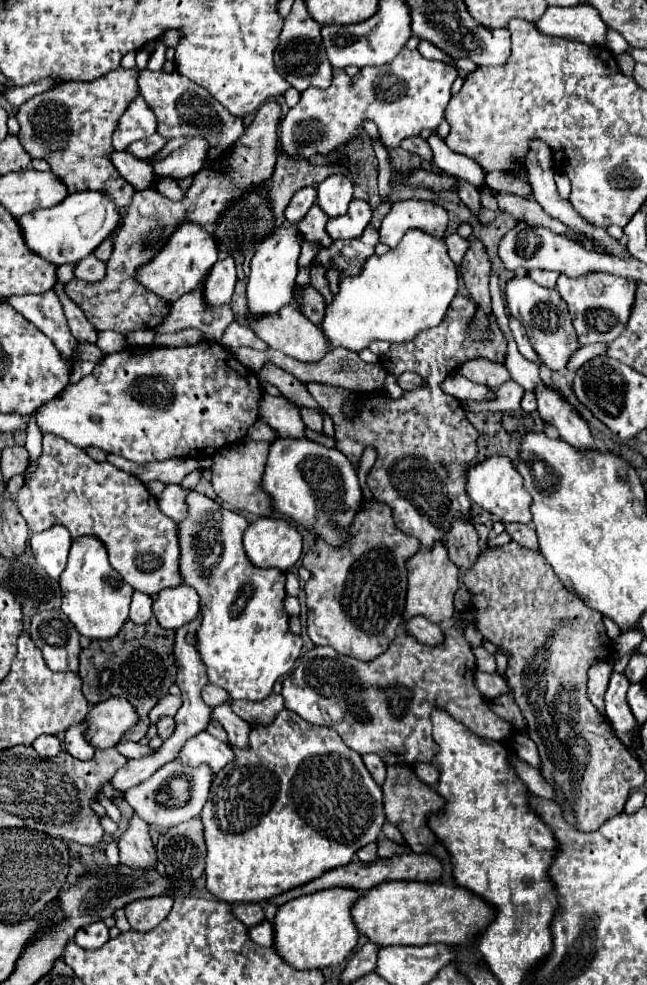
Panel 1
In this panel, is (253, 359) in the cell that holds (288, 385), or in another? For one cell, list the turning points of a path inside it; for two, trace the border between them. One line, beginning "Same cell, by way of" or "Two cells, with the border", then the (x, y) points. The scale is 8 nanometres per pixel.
Two cells, with the border (256, 373), (265, 367), (268, 362), (271, 362), (273, 365), (286, 370), (286, 372), (289, 372), (306, 385)

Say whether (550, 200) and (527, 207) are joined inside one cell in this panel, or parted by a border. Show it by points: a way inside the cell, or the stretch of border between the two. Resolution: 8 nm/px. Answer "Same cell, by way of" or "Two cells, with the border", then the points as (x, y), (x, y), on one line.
Two cells, with the border (532, 197), (546, 211), (546, 214), (561, 220), (572, 230), (585, 235), (587, 242)

